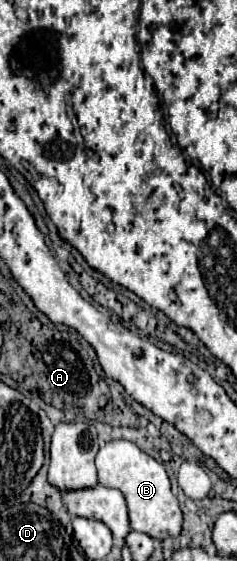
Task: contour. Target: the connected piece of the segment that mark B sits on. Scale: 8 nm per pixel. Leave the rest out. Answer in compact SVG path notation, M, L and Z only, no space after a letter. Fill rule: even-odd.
M117 439L101 445L95 457L99 483L105 487L115 487L123 493L129 509L129 523L133 531L151 535L153 539L167 539L181 529L181 509L177 497L171 493L169 477L165 467L143 453L135 443L127 439Z

